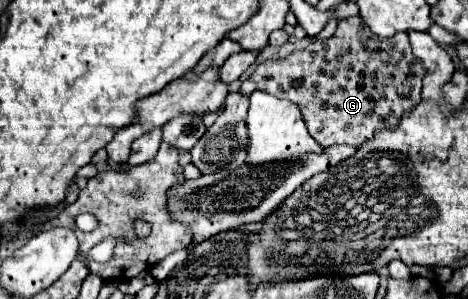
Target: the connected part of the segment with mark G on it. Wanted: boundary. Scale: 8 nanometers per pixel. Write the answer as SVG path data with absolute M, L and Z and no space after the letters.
M354 16L354 18L340 20L336 34L326 40L316 38L304 50L294 50L284 58L264 60L262 64L256 66L250 80L256 82L258 90L298 104L310 136L322 148L328 148L334 144L348 144L358 148L366 140L370 140L376 134L376 130L396 128L404 112L414 110L418 106L424 74L426 74L426 68L412 54L406 32L396 32L394 36L382 40L374 36L370 28L366 28L360 16Z

